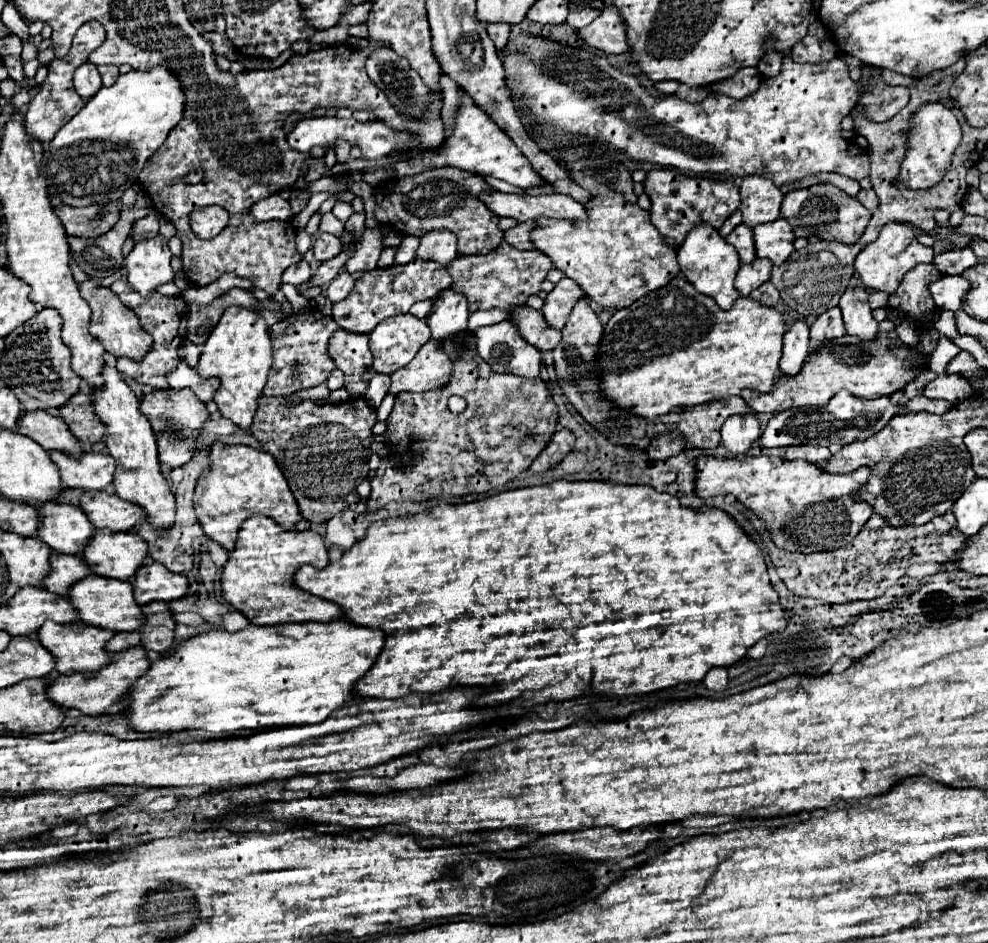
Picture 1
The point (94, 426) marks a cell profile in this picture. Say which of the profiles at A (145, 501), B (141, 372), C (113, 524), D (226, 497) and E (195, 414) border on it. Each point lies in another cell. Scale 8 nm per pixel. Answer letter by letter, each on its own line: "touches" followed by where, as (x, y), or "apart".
A: touches (98, 417)
B: apart
C: apart
D: apart
E: apart

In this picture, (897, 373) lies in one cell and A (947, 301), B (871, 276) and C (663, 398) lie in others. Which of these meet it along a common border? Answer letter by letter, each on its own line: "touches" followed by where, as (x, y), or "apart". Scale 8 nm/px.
A: apart
B: apart
C: touches (757, 390)

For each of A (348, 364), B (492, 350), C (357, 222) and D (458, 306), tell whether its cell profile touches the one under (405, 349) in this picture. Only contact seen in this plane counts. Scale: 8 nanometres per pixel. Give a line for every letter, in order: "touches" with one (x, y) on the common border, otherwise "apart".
A: touches (370, 353)
B: apart
C: apart
D: touches (428, 328)

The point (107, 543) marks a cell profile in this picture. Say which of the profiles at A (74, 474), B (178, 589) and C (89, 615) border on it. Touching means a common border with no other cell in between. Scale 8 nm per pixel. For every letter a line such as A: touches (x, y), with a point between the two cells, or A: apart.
A: apart
B: touches (138, 568)
C: touches (111, 577)

